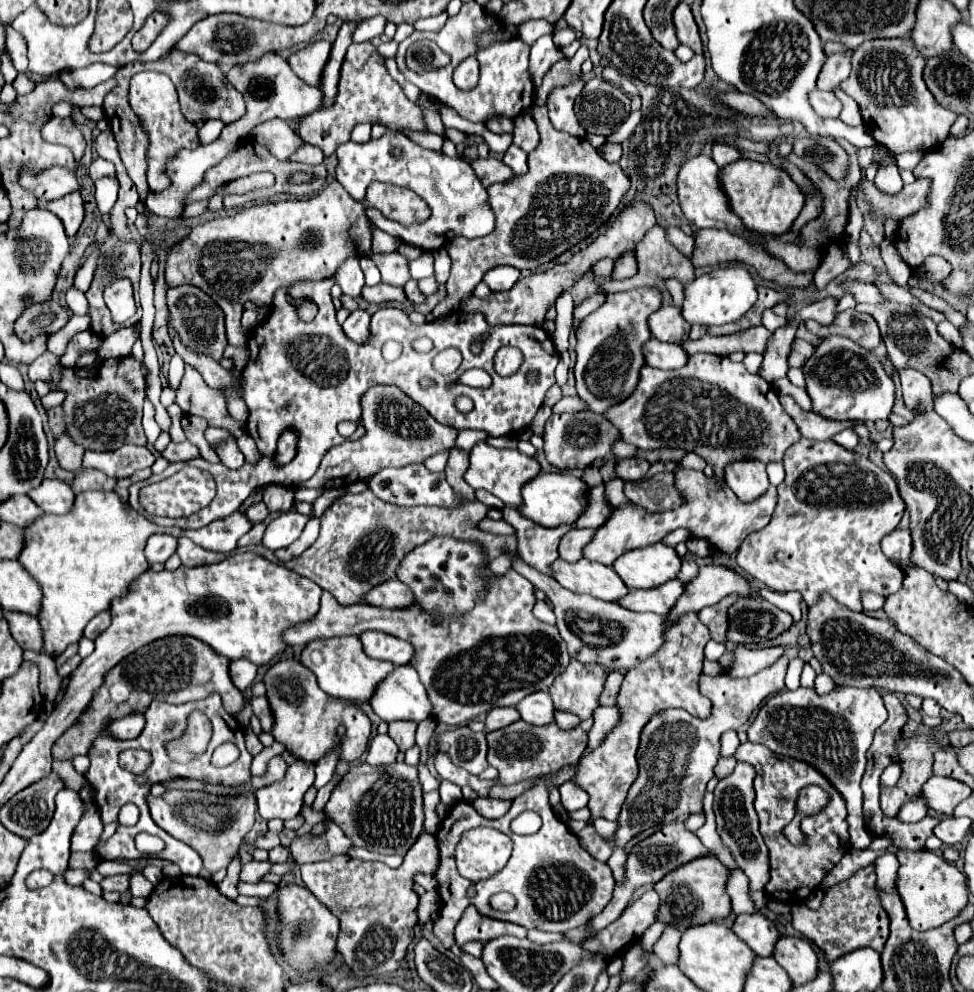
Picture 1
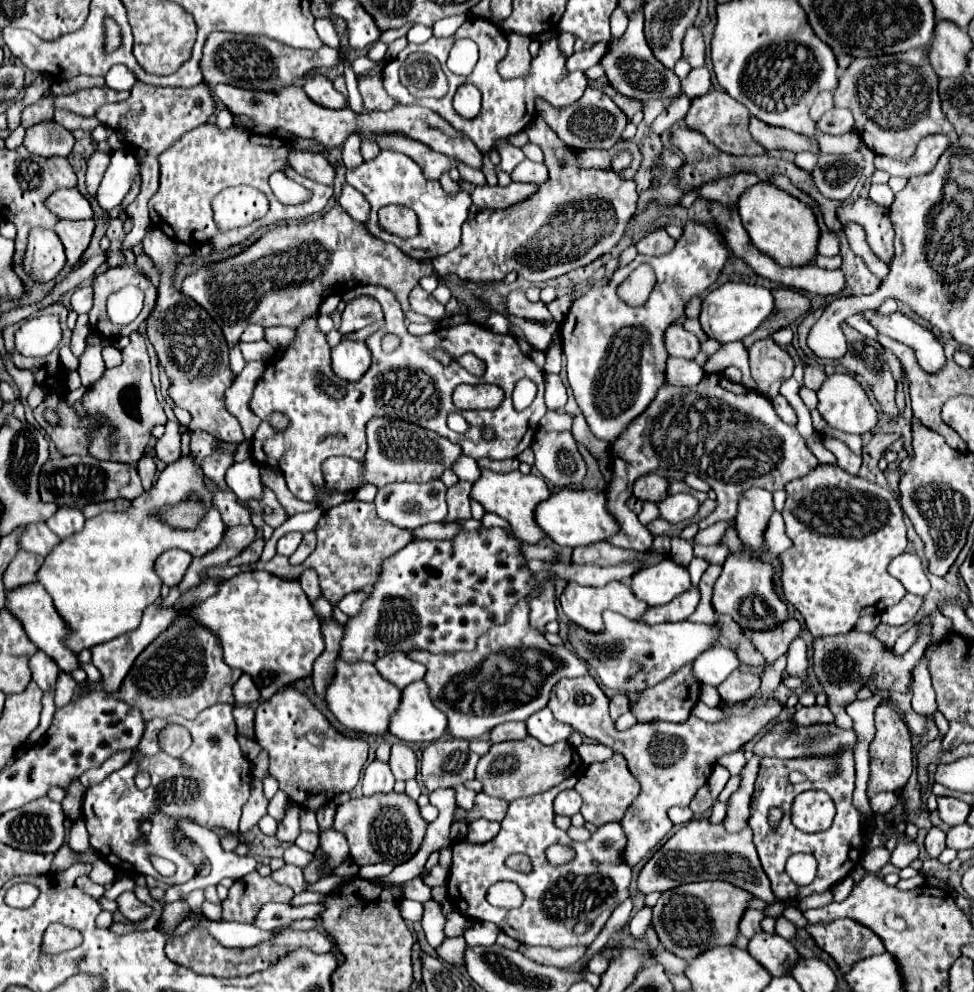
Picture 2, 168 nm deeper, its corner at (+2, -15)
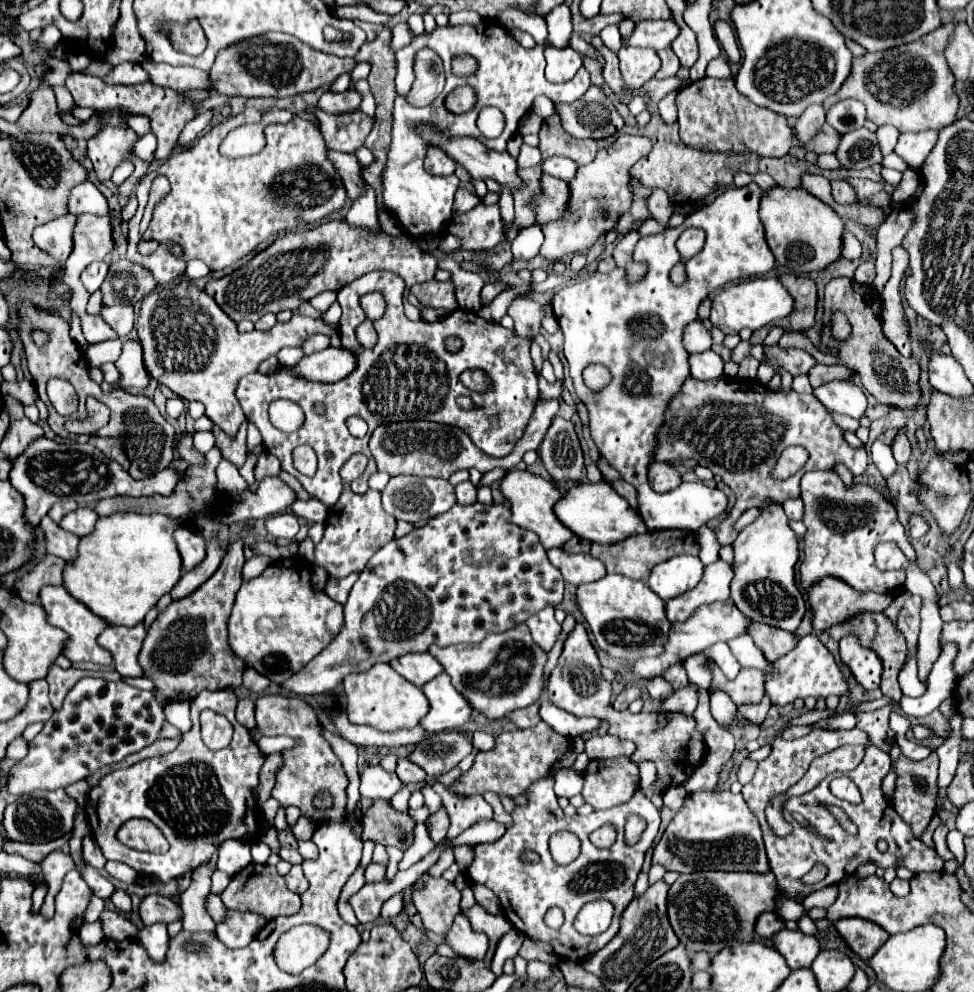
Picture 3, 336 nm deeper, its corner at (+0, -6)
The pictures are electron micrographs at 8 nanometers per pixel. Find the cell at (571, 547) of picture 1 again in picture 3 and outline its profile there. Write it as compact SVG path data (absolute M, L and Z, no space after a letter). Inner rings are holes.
M677 529L647 531L643 535L633 535L633 537L627 537L627 539L619 541L619 543L613 543L613 545L591 543L591 555L601 559L609 573L621 573L621 575L627 575L627 577L639 579L639 581L647 581L647 575L649 575L651 567L655 567L655 563L667 561L667 559L671 559L673 555L679 555L679 553L697 555L695 533L691 533L691 531L677 531Z

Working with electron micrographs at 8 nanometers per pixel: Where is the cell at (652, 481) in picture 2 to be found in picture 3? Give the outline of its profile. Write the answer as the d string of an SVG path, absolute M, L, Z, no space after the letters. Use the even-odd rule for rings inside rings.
M651 463L649 465L649 485L657 493L667 493L681 485L681 475L669 463Z

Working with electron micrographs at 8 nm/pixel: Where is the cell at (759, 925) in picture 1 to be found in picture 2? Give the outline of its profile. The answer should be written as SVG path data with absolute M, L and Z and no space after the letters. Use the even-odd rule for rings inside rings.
M755 934L749 940L749 954L759 960L773 976L789 976L801 958L795 946L777 934Z

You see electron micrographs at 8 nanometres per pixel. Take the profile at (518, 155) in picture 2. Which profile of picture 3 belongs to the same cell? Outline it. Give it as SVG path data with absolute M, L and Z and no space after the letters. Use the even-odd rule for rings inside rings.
M521 145L521 151L517 155L517 165L519 167L535 167L541 161L541 153L537 147Z

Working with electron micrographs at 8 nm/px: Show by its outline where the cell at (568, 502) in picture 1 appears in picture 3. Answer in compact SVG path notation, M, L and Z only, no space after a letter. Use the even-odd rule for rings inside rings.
M583 481L569 487L567 493L555 503L555 515L577 537L595 543L617 543L621 539L647 531L641 517L629 509L627 501L619 497L607 481L599 481L599 483Z

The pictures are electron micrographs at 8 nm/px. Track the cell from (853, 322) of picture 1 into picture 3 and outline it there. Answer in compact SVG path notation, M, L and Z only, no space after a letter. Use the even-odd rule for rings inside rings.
M845 277L832 279L825 287L824 291L824 321L821 330L821 344L823 344L822 336L830 336L830 320L832 313L835 311L843 311L853 327L851 337L841 341L841 343L833 343L829 341L829 347L835 349L839 353L839 357L835 359L829 352L825 352L813 345L803 332L786 331L780 339L780 347L785 349L798 348L811 354L819 364L834 365L840 364L857 371L861 375L861 383L863 387L883 405L889 407L915 407L915 403L919 401L919 365L913 357L905 359L899 355L899 351L895 349L895 345L883 335L881 331L881 297L875 293L875 287L871 285L859 285L851 279Z

